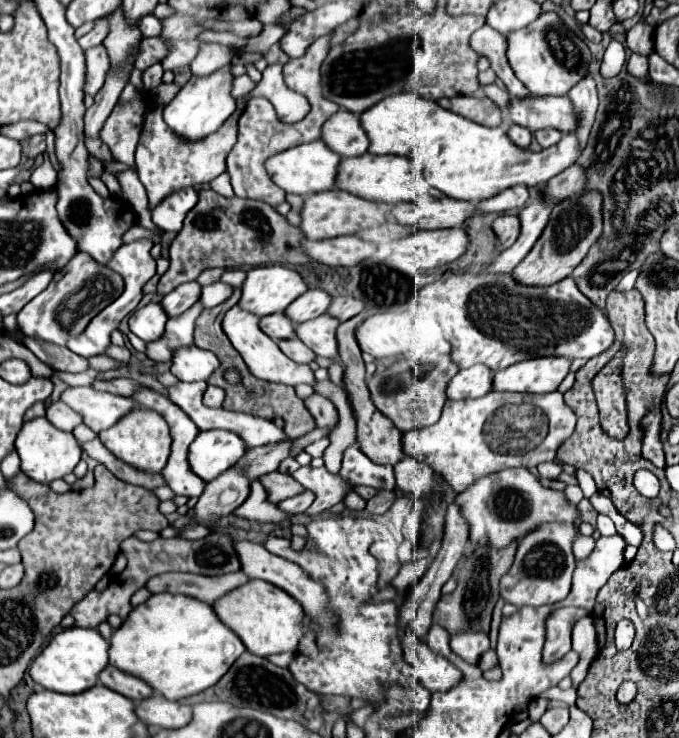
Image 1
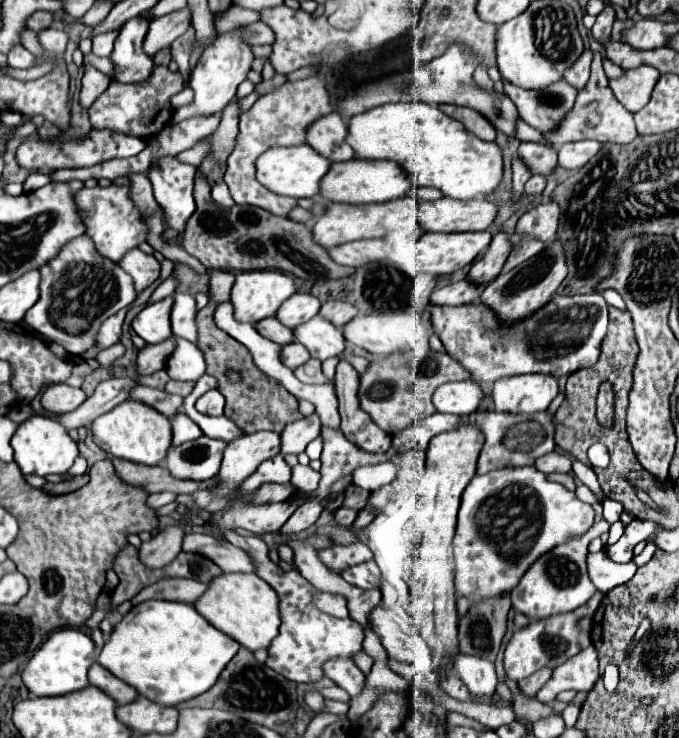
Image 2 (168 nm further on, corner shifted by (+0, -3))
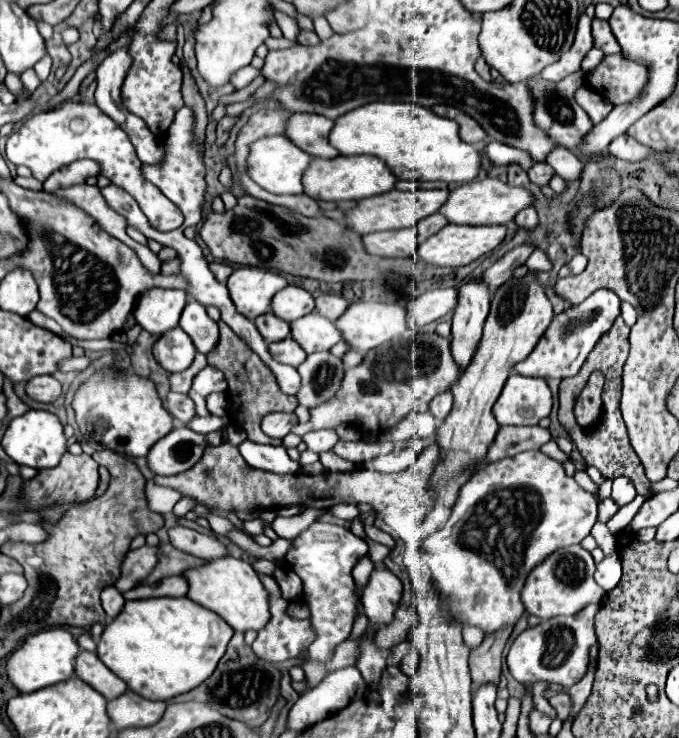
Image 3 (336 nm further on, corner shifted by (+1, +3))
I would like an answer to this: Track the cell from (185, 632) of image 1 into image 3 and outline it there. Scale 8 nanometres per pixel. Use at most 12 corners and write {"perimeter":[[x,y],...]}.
{"perimeter":[[188,597],[126,601],[96,653],[168,701],[214,673],[232,635]]}

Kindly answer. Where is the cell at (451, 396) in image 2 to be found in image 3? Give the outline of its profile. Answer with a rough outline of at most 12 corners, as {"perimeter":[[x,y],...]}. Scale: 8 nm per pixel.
{"perimeter":[[450,391],[432,399],[430,413],[436,423],[450,413],[454,399]]}

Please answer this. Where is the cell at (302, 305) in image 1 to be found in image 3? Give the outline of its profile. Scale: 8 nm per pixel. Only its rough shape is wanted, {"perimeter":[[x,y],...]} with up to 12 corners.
{"perimeter":[[296,285],[274,295],[272,313],[288,323],[314,311],[314,297]]}

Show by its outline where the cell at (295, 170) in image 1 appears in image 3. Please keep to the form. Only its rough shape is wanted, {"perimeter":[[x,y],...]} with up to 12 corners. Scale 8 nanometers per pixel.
{"perimeter":[[286,135],[250,145],[248,175],[276,195],[304,193],[312,155]]}

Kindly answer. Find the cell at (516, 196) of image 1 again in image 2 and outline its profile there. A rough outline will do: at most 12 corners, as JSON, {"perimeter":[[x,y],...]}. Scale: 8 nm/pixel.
{"perimeter":[[533,175],[525,183],[527,195],[541,195],[547,185],[545,177]]}

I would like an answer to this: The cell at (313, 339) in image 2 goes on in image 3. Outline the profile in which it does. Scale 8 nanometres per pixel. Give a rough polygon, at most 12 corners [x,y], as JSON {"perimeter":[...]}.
{"perimeter":[[318,311],[292,321],[306,353],[330,351],[342,339]]}

